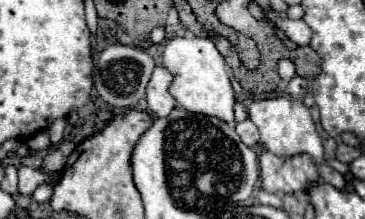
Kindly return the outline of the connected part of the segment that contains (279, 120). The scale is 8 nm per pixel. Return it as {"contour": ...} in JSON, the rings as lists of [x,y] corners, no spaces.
{"contour":[[[275,97],[275,99],[261,99],[253,101],[249,105],[249,119],[257,125],[261,133],[261,143],[267,151],[279,155],[279,157],[291,157],[305,153],[315,163],[323,163],[323,141],[315,129],[315,123],[311,119],[309,109],[293,97]]]}

